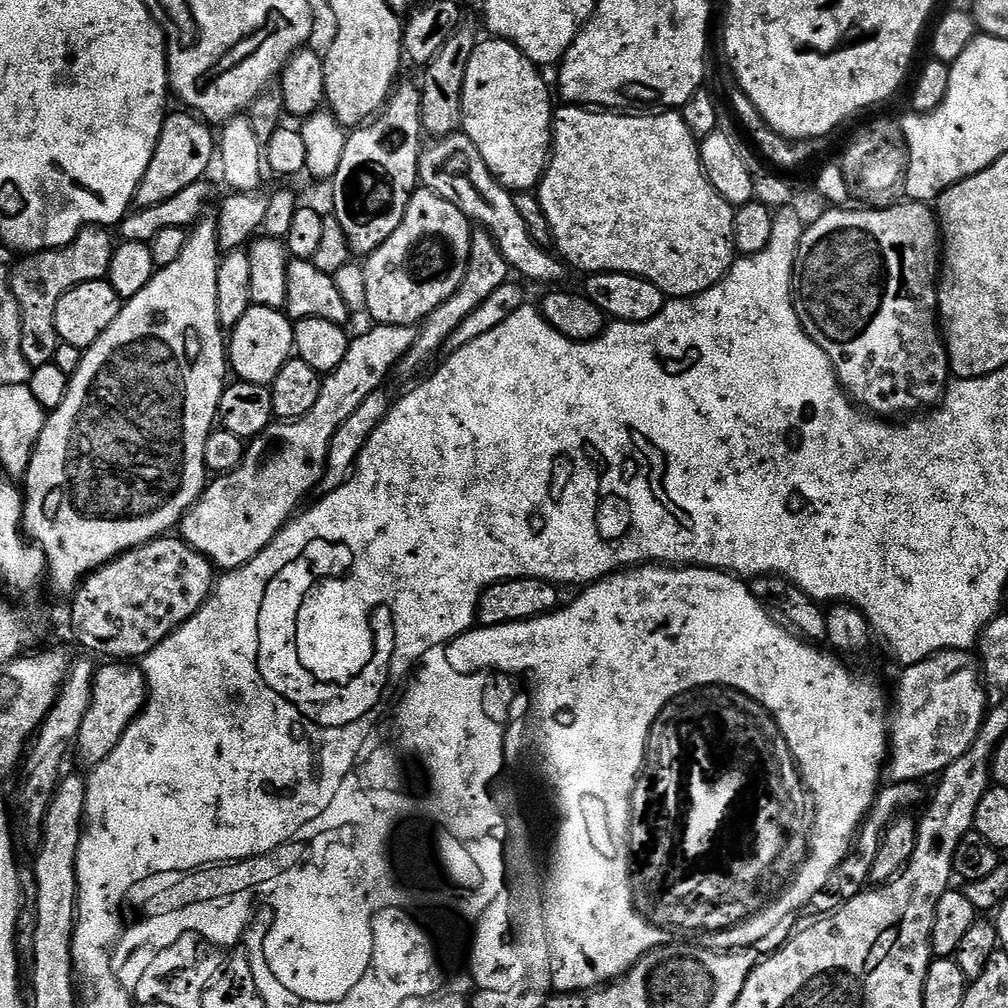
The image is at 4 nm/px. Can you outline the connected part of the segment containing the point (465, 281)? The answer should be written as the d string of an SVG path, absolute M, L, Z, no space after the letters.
M483 230L473 231L470 262L466 266L466 278L462 278L462 286L458 286L458 290L454 290L454 294L450 294L450 298L446 298L446 302L442 302L438 310L434 310L425 320L420 321L414 346L406 350L406 354L396 365L395 375L419 377L421 375L419 372L436 355L441 355L444 343L450 338L450 334L454 334L454 330L458 330L458 326L462 326L462 322L466 322L466 318L470 318L470 314L474 314L474 310L478 310L478 306L482 306L482 302L486 302L486 298L493 294L494 290L509 283L509 280L508 263L506 258L502 258L502 252L492 240L492 235Z

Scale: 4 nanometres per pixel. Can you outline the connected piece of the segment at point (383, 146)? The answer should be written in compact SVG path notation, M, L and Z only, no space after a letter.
M397 83L388 103L371 122L357 127L348 136L342 162L332 175L331 211L346 230L346 242L357 257L371 256L402 222L406 206L418 187L420 153L420 90L414 83Z

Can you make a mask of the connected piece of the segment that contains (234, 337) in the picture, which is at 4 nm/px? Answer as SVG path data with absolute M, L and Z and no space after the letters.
M259 306L248 308L246 314L242 314L242 318L231 328L230 335L226 340L226 351L231 371L239 379L246 382L271 386L274 378L278 378L278 370L282 370L282 366L286 366L286 362L293 359L294 330L292 326L293 321L281 309L261 308Z

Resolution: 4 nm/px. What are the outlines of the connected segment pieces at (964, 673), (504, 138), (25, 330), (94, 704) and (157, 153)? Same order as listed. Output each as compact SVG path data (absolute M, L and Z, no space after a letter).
M946 650L945 652L936 652L932 656L927 656L927 658L925 658L925 660L923 660L922 662L907 665L907 667L905 667L901 672L904 673L901 674L900 681L898 681L896 684L896 704L894 700L894 707L891 709L890 712L890 755L886 761L886 772L887 775L888 772L890 775L892 775L891 779L897 784L901 784L902 782L910 782L911 780L919 780L921 782L924 782L927 781L927 776L934 775L933 777L935 777L937 774L942 774L943 772L945 772L946 769L951 766L951 764L953 764L954 762L958 762L958 758L962 758L962 754L966 754L966 750L970 750L970 742L974 742L974 738L978 738L978 730L982 727L982 725L984 725L984 718L990 707L990 701L988 701L988 699L990 699L990 696L989 693L986 691L986 685L982 679L979 659L977 659L977 657L968 650Z
M487 38L479 41L471 52L463 82L461 129L478 147L478 152L492 177L513 194L532 192L539 189L540 179L548 168L552 155L552 114L554 92L548 89L546 81L540 77L541 69L527 60L509 40Z
M89 226L61 248L48 248L44 252L27 253L16 265L12 264L11 281L14 298L21 311L22 353L33 368L41 368L53 363L56 347L61 344L54 326L54 310L66 290L74 290L82 282L94 282L107 277L110 258L114 247L114 236L107 227Z
M108 662L95 671L90 707L76 735L76 755L86 768L101 764L121 740L122 734L147 703L147 684L141 667L130 662Z
M179 111L173 116L171 113L164 117L162 134L158 134L158 146L154 150L154 158L150 158L150 166L146 166L146 174L142 174L138 182L134 201L137 209L153 208L174 198L174 194L186 190L186 186L205 179L209 175L208 167L212 162L214 164L218 149L213 129L191 111Z

